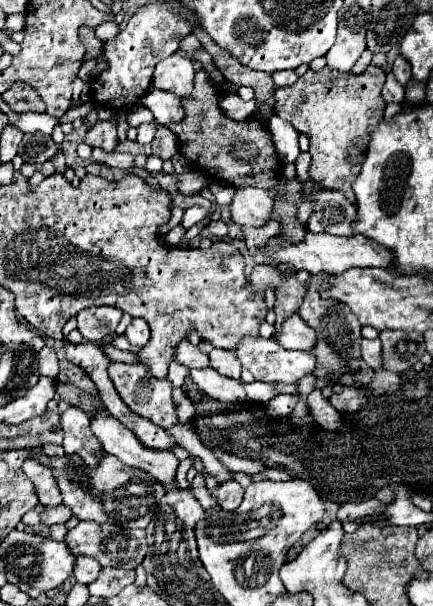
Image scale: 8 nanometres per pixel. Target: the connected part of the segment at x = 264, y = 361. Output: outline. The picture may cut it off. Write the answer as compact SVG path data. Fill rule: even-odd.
M243 336L237 344L237 360L247 368L255 380L295 384L315 366L311 352L287 350L273 338Z

